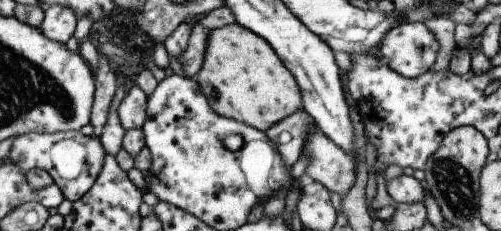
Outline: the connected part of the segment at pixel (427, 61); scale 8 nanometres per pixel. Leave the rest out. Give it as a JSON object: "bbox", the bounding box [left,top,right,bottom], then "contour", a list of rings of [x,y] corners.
{"bbox":[376,22,439,79],"contour":[[[403,22],[383,37],[376,53],[393,71],[415,79],[433,67],[439,43],[423,22]]]}

